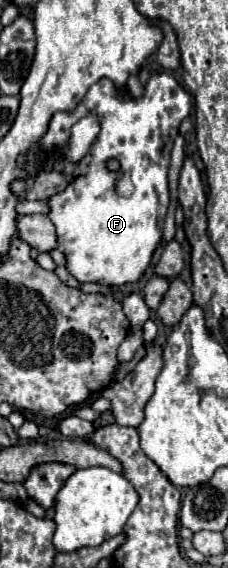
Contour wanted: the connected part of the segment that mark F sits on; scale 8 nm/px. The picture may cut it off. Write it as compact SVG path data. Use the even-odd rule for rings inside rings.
M160 73L154 75L144 91L142 99L132 99L128 93L120 93L114 89L112 81L100 79L94 83L82 103L76 107L72 113L56 113L50 121L48 133L44 135L42 147L44 149L54 149L62 147L68 139L68 129L72 123L86 113L96 113L100 117L100 135L92 143L90 157L86 163L78 165L76 177L74 177L74 163L66 161L56 161L50 163L48 169L58 169L68 173L74 181L64 189L64 193L58 193L48 199L50 213L48 217L52 219L58 235L58 249L66 255L68 271L80 281L80 283L102 283L110 287L122 287L126 283L134 283L142 277L146 267L152 261L152 255L160 243L162 227L160 227L160 215L158 207L160 203L168 203L168 165L170 165L170 151L174 145L174 139L179 134L179 126L186 115L190 113L190 95L176 83L174 77ZM106 159L118 159L120 161L120 171L108 171L106 169ZM124 179L130 179L132 183L132 193L124 195L120 193L120 183Z

